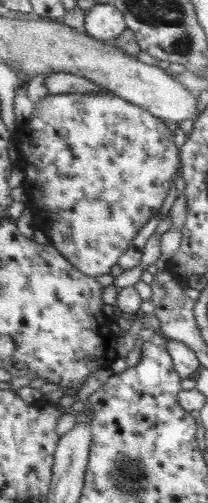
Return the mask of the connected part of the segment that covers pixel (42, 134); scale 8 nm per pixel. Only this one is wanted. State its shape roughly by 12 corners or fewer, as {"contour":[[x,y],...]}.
{"contour":[[46,94],[18,140],[34,232],[108,274],[178,176],[168,122]]}

